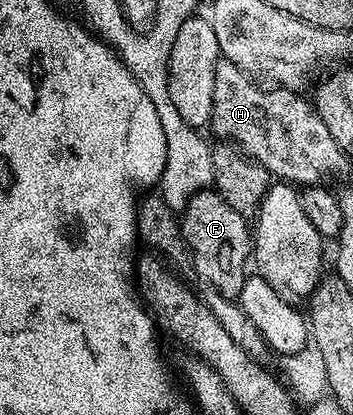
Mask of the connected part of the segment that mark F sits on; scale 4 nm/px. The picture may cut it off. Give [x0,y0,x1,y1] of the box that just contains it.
[181,190,253,301]

